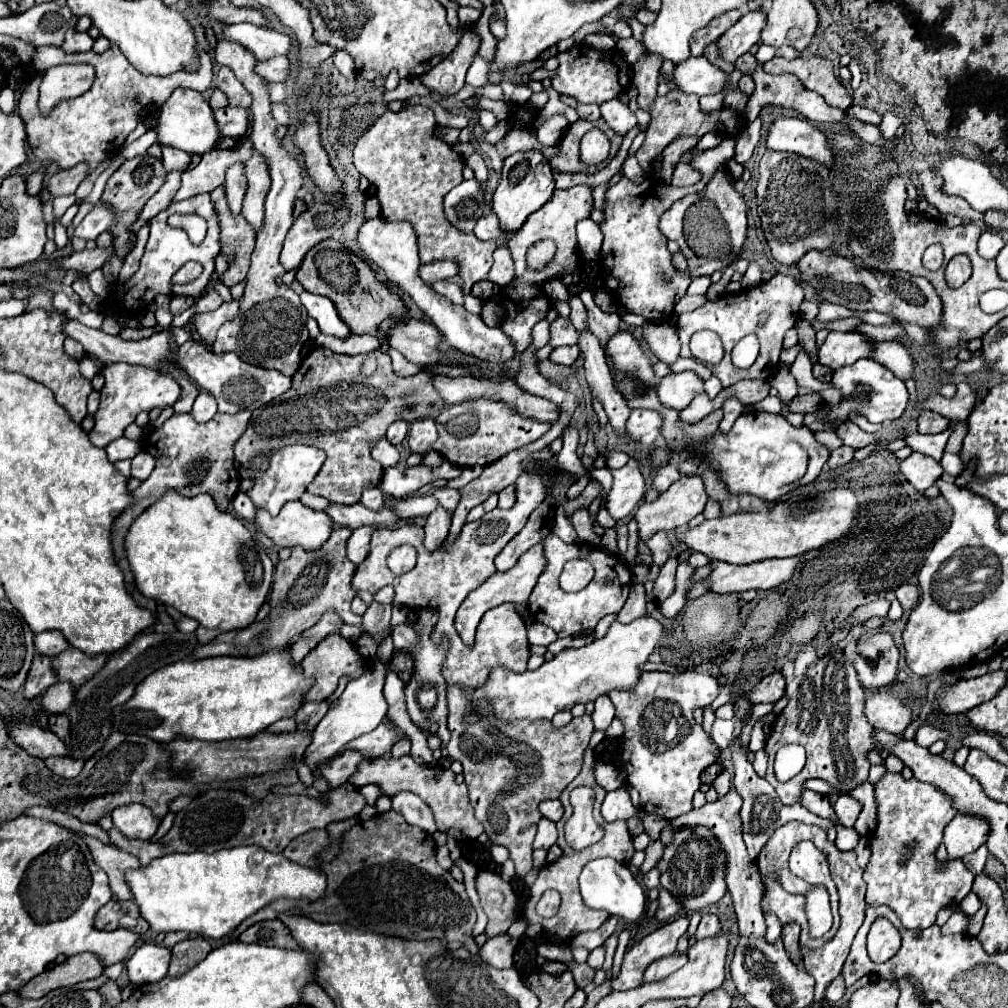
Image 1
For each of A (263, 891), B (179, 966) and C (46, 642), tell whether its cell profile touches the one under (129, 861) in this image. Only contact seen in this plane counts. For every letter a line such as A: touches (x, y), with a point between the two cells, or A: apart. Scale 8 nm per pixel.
A: touches (127, 882)
B: apart
C: apart

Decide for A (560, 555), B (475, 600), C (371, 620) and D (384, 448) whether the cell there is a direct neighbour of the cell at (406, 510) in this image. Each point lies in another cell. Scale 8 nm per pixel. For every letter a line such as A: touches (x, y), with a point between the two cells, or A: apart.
A: apart
B: apart
C: apart
D: apart

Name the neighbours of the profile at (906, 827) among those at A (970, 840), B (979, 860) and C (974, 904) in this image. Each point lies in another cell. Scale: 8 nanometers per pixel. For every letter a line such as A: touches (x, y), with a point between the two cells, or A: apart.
A: touches (946, 825)
B: touches (968, 868)
C: touches (963, 898)

